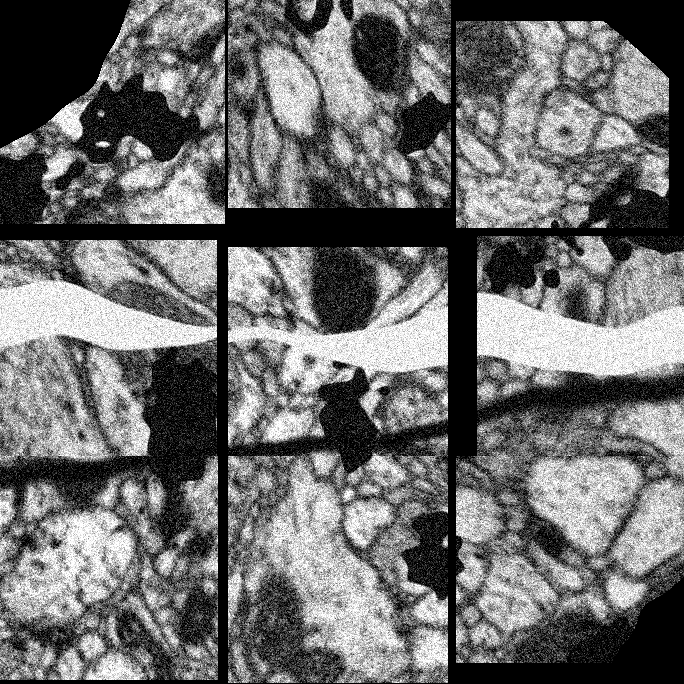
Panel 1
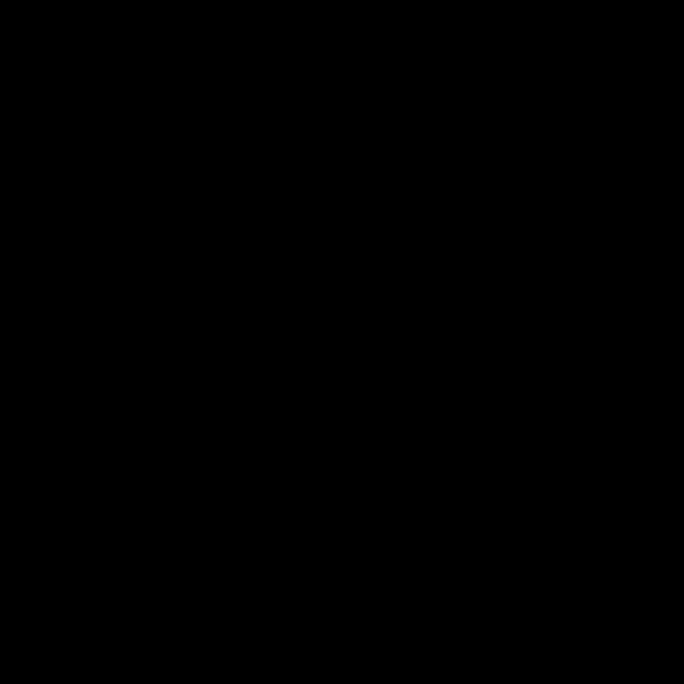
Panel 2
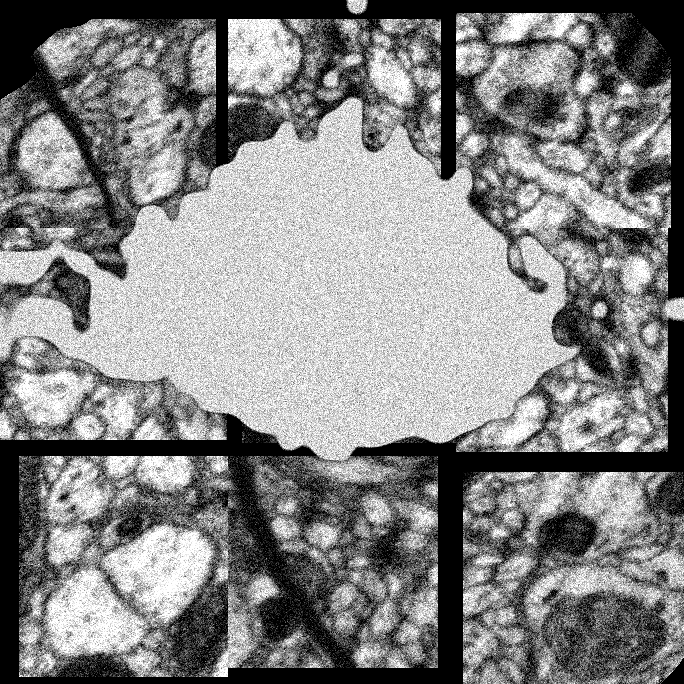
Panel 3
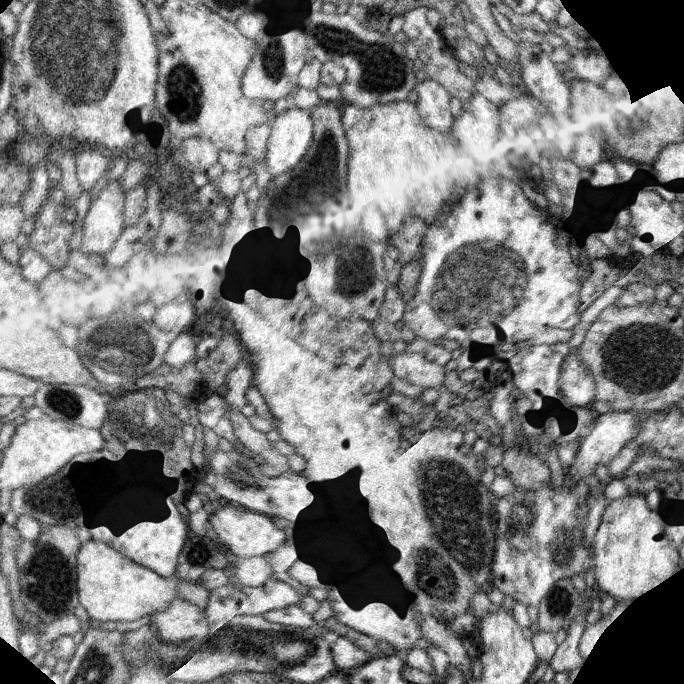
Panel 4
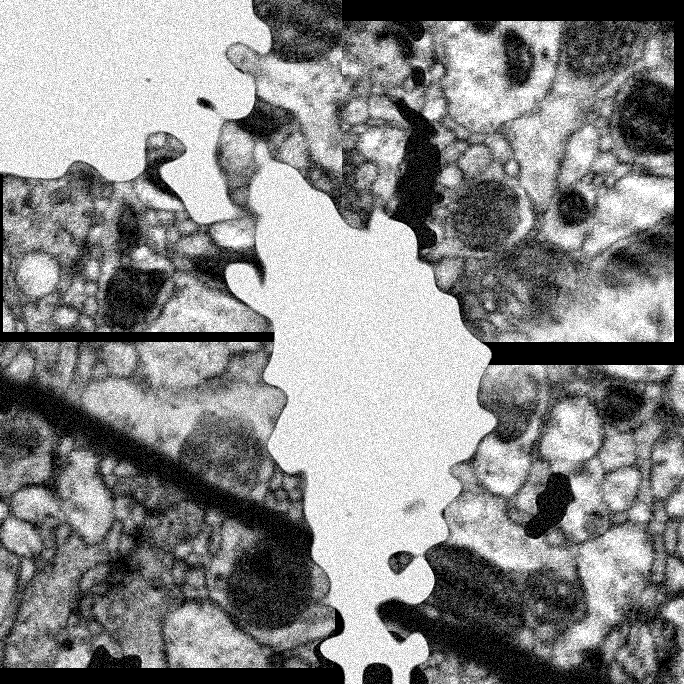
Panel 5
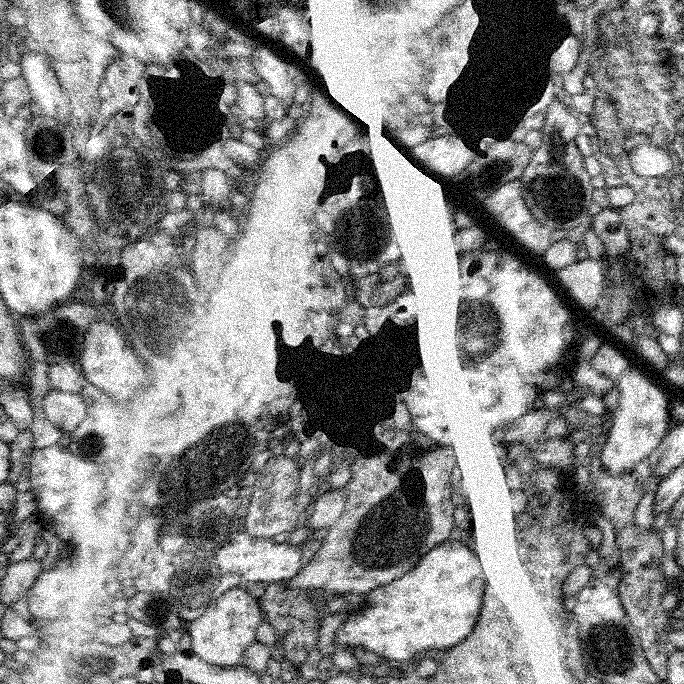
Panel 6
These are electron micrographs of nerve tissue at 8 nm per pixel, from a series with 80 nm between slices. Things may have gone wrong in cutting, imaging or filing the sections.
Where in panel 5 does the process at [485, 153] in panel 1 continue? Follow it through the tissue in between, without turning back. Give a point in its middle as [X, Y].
[388, 147]

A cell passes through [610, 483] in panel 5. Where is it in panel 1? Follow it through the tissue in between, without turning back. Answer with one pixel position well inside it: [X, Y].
[435, 609]

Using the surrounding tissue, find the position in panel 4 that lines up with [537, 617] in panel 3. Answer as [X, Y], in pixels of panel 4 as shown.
[94, 110]

